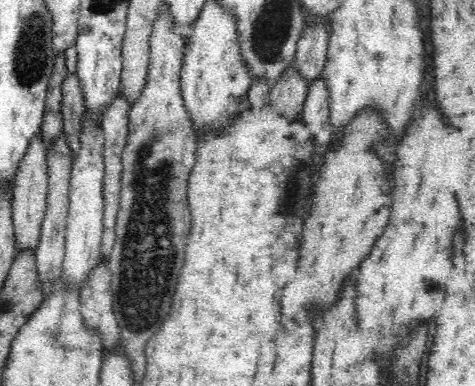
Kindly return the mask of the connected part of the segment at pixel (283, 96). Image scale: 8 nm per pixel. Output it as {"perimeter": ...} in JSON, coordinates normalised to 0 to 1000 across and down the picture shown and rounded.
{"perimeter":[[[617,153],[615,174],[606,176],[598,205],[575,220],[573,238],[566,241],[571,277],[587,298],[602,303],[604,313],[625,313],[648,244],[648,220],[627,189],[619,158],[621,153]]]}

